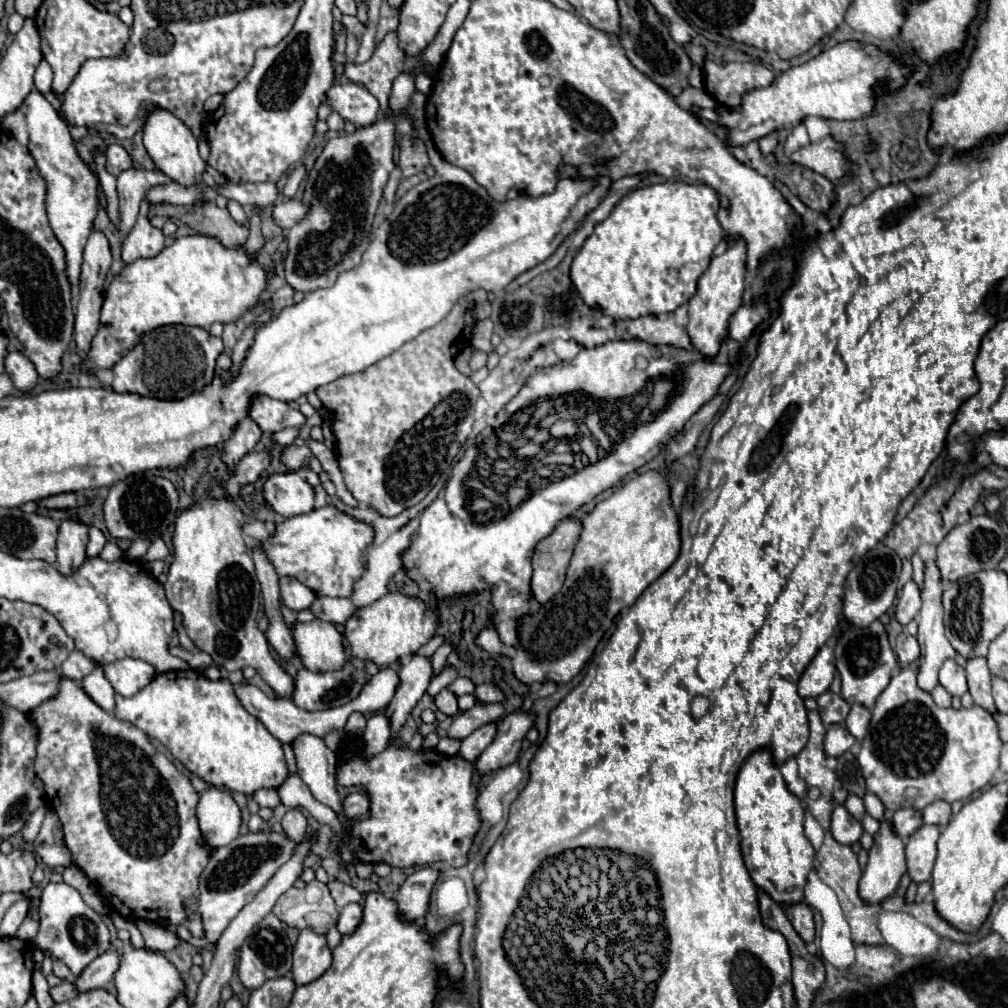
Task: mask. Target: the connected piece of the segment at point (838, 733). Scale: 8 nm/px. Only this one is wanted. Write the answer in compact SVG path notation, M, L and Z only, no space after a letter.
M834 723L834 725L828 727L828 731L826 731L824 751L826 751L826 755L840 757L842 753L850 751L850 747L852 747L854 743L856 743L856 737L854 737L842 723Z

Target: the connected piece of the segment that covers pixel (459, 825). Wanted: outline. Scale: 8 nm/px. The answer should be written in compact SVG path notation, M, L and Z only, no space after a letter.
M346 735L336 767L336 783L342 787L362 787L370 799L370 817L353 823L346 835L346 847L362 863L388 863L390 867L414 867L444 861L450 867L468 863L468 851L482 825L476 809L478 787L472 783L472 763L460 755L440 755L436 749L412 751L400 743L388 743L380 755L366 757L358 737Z

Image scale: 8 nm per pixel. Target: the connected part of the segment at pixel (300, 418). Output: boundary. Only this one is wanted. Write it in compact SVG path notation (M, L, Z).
M254 395L252 407L248 407L248 415L262 427L262 431L282 431L284 427L302 427L306 417L292 409L288 403L278 399L268 399L266 395Z

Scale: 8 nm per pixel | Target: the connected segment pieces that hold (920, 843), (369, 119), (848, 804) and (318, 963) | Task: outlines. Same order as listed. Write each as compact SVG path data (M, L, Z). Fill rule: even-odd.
M922 825L918 831L910 835L906 843L906 859L912 881L922 883L930 879L936 859L938 835L940 835L940 827L936 825Z
M348 83L348 85L334 85L326 101L340 113L342 119L354 123L356 127L368 127L378 121L380 105L378 99L362 85Z
M850 795L846 801L844 801L844 807L858 819L858 821L862 821L862 817L864 817L864 813L866 813L866 809L864 809L864 803L862 803L862 799L860 797L856 797L856 795Z
M300 931L294 945L294 965L292 979L296 985L310 983L318 979L332 963L332 953L326 945L326 935L316 935L314 931Z

